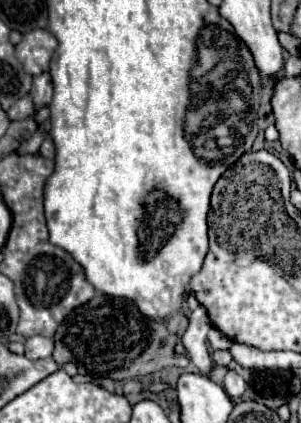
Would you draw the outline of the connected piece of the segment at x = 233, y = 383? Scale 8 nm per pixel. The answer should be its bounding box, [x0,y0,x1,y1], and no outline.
[226,373,246,403]

